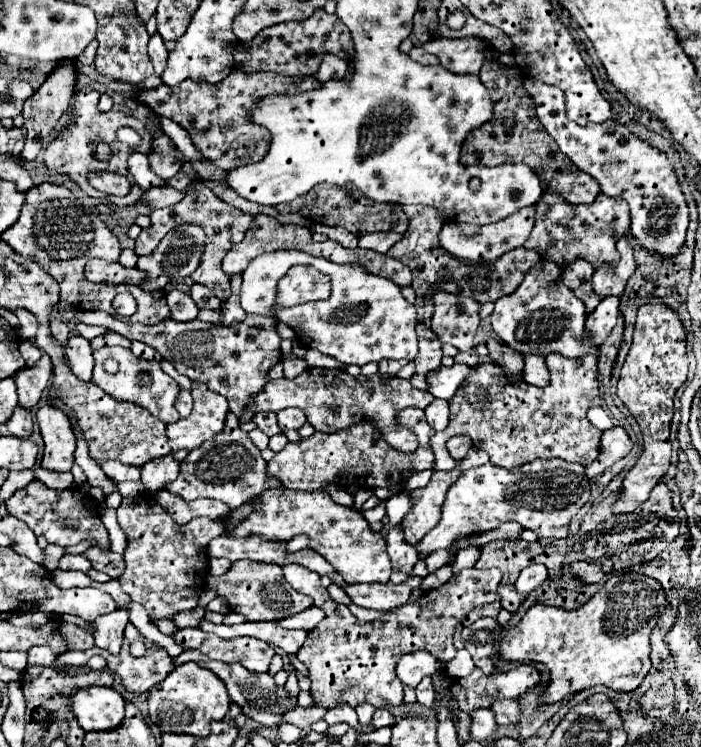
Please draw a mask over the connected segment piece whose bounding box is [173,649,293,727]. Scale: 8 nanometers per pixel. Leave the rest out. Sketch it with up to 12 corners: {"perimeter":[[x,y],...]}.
{"perimeter":[[185,649],[173,665],[195,661],[227,685],[249,719],[275,727],[293,707],[269,673],[251,673]]}

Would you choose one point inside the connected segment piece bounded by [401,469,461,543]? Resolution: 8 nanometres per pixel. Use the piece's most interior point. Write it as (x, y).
(426, 512)

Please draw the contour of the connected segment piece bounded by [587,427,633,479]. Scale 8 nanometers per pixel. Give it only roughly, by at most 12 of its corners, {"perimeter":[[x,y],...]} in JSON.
{"perimeter":[[623,427],[603,431],[601,467],[587,469],[593,479],[623,459],[633,443]]}

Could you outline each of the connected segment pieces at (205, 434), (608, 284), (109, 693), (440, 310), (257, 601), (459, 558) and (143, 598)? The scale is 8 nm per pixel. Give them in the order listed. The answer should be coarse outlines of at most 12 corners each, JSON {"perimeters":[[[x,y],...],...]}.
{"perimeters":[[[193,385],[187,419],[167,425],[171,451],[197,449],[225,425],[227,399]],[[627,237],[617,241],[617,265],[593,273],[601,297],[621,295],[637,267]],[[111,687],[73,689],[85,731],[115,729],[125,701]],[[433,293],[431,329],[441,343],[473,351],[479,303]],[[237,561],[215,591],[247,621],[281,621],[313,605],[273,563]],[[477,547],[459,549],[453,561],[453,575],[475,567]],[[123,499],[119,583],[153,623],[197,607],[223,521]]]}

